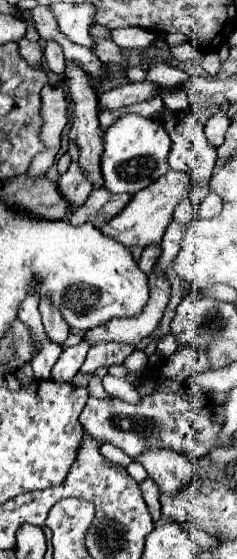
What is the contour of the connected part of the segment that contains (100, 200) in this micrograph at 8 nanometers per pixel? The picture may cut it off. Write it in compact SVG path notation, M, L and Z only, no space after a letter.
M94 188L88 200L76 212L72 212L70 222L72 224L90 222L96 228L102 228L116 214L120 214L130 200L132 200L130 194L112 194L106 188Z

